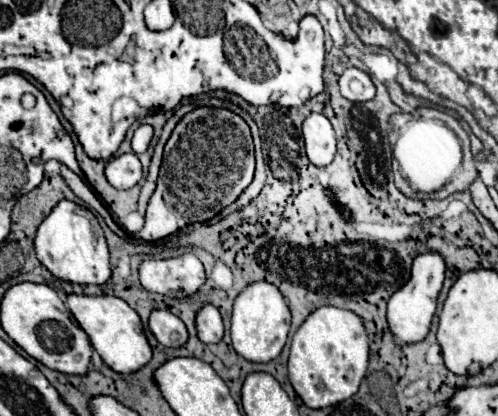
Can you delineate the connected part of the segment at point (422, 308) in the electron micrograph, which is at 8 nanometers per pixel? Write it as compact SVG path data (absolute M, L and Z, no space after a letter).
M424 252L414 258L410 280L398 292L394 292L388 300L388 324L396 340L410 344L410 342L420 342L426 338L432 316L436 314L436 300L444 284L444 274L446 274L446 262L442 254Z

